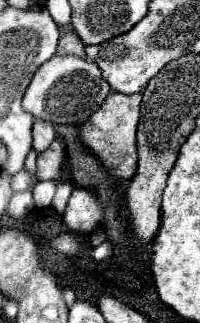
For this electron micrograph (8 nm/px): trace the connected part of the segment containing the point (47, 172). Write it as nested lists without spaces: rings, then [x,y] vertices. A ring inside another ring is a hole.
[[[55,139],[44,153],[38,155],[38,179],[56,179],[56,173],[60,171],[66,153],[62,139]]]

